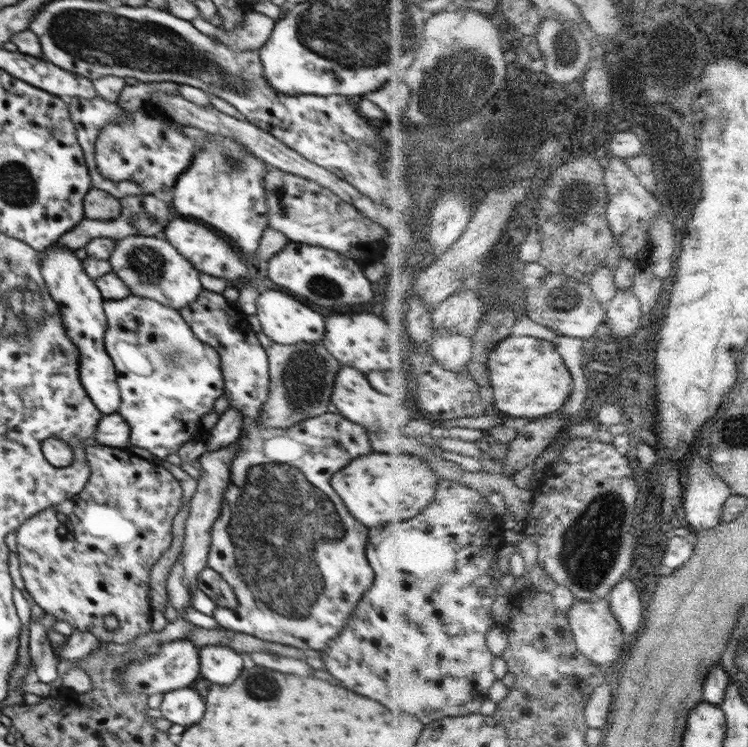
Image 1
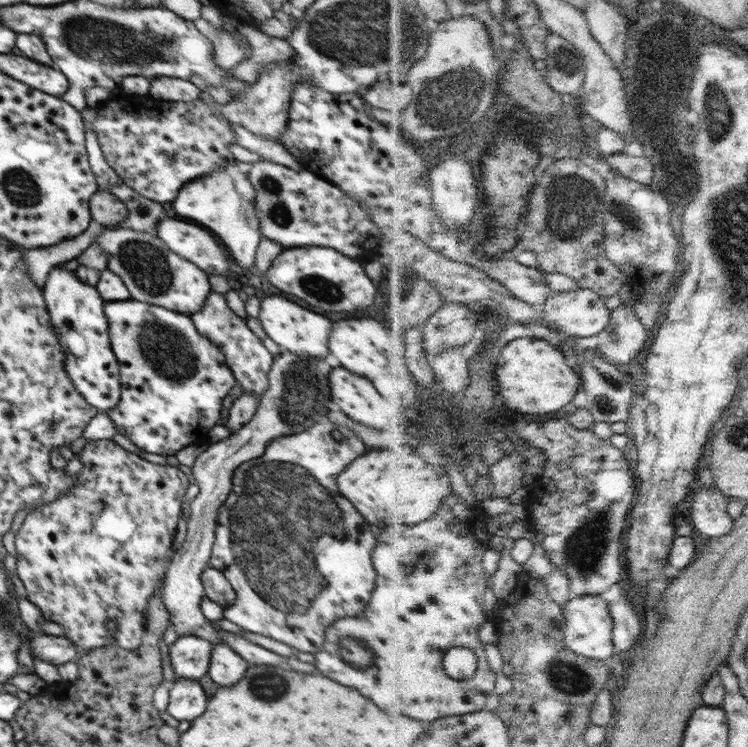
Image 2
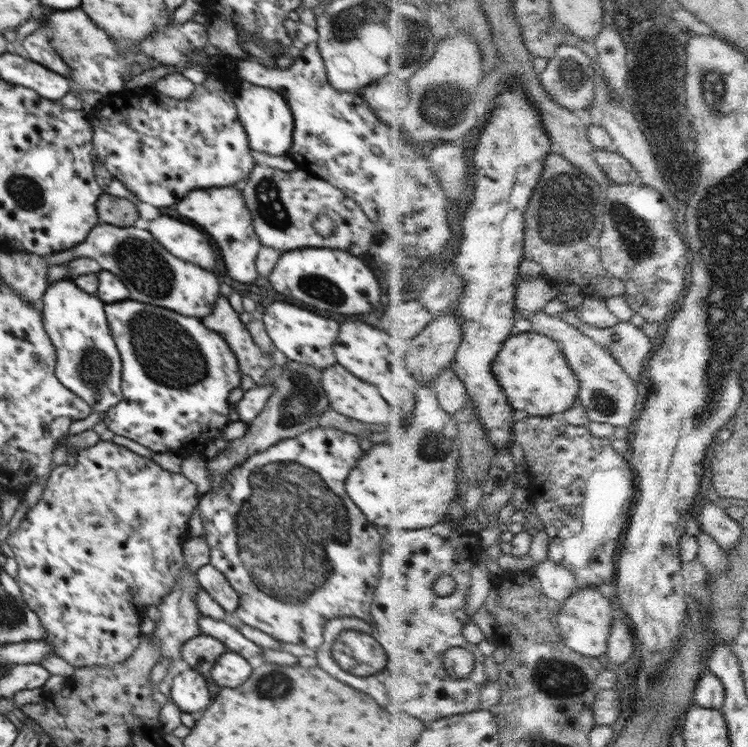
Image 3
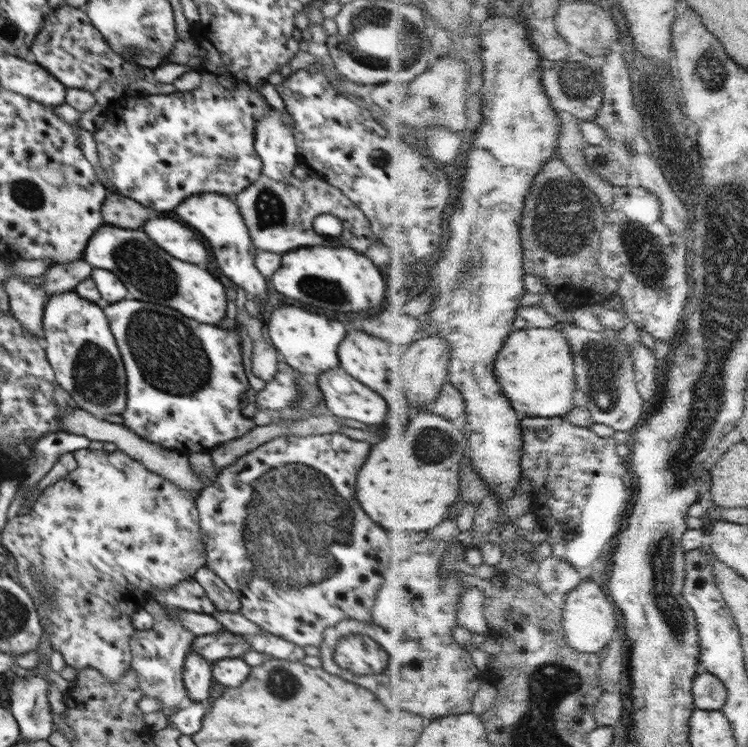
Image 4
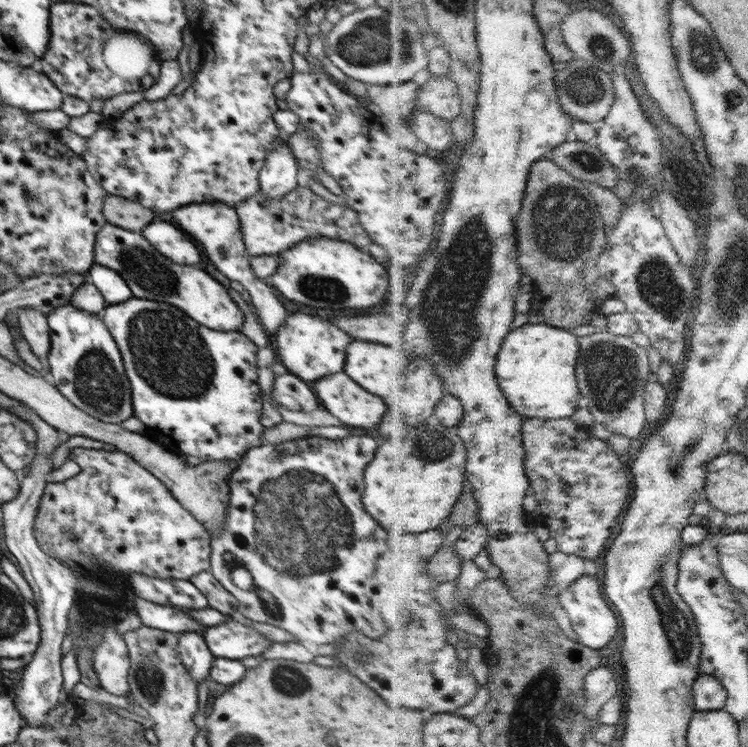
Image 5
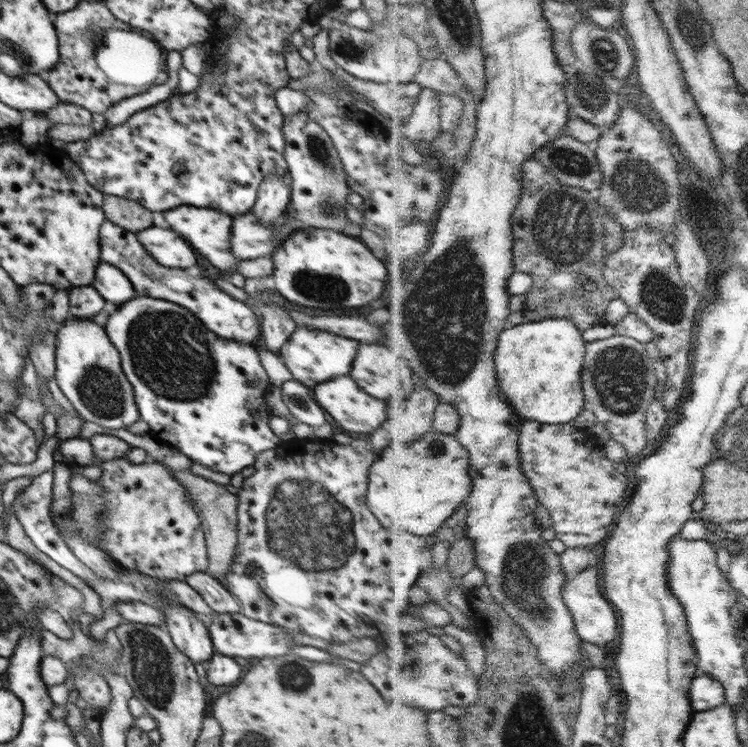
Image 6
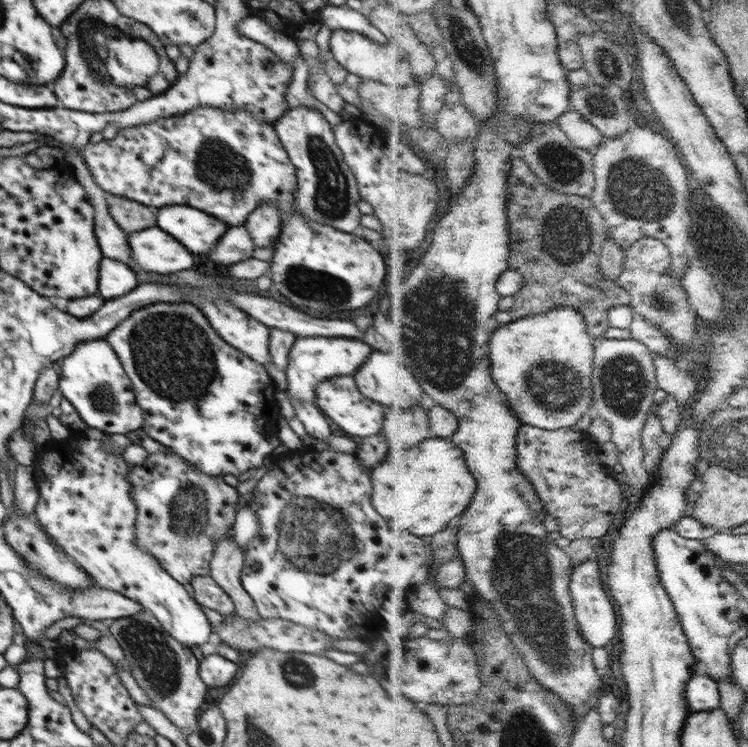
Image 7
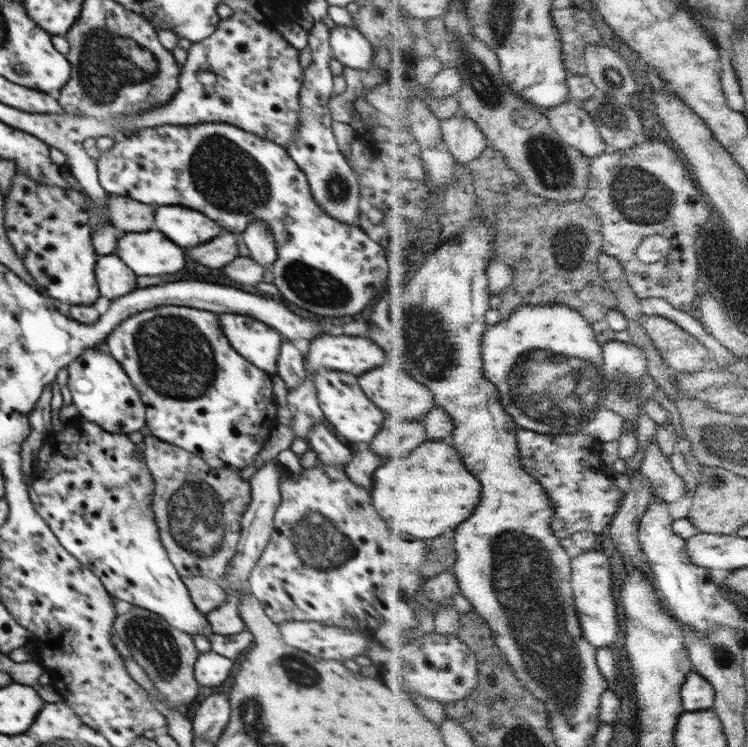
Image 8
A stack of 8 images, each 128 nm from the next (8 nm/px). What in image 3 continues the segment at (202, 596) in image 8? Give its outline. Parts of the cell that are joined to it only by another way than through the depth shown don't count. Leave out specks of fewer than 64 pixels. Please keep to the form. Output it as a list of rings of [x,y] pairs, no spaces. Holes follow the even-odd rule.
[[[209,562],[196,571],[197,582],[228,613],[235,612],[239,605],[238,593],[228,580]]]

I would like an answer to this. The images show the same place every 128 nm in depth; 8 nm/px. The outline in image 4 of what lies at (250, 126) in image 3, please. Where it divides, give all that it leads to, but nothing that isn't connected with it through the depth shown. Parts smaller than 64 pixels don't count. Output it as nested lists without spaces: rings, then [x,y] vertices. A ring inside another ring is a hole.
[[[269,108],[254,129],[254,148],[263,163],[261,173],[276,181],[293,176],[292,169],[300,164],[293,127],[282,119],[282,114]]]

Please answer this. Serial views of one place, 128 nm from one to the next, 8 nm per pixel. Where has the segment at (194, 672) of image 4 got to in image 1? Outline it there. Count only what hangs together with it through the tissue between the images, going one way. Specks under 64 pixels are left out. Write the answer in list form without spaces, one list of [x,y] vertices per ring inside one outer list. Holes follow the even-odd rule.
[[[194,686],[180,688],[163,696],[160,710],[166,720],[185,727],[198,724],[204,714],[205,700]]]

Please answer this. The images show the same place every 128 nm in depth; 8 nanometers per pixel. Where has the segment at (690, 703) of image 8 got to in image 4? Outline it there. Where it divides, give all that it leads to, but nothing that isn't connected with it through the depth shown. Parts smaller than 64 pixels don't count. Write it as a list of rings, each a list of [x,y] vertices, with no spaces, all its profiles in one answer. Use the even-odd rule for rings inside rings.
[[[710,671],[698,675],[694,694],[697,708],[704,710],[723,710],[729,701],[726,683]]]

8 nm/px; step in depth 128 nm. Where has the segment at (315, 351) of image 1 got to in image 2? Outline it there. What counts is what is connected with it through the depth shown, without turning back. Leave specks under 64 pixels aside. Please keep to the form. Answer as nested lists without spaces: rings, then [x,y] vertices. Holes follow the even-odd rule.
[[[282,349],[279,355],[273,357],[268,375],[269,385],[260,398],[254,416],[240,430],[220,442],[211,444],[196,457],[191,466],[191,480],[198,484],[199,492],[191,502],[190,518],[187,519],[188,532],[184,543],[174,553],[160,590],[160,597],[170,613],[170,621],[178,636],[192,634],[192,630],[205,626],[208,622],[200,608],[202,597],[205,596],[201,575],[209,566],[219,509],[231,492],[234,471],[242,463],[262,456],[270,441],[302,432],[314,423],[322,421],[320,418],[326,416],[332,406],[328,382],[330,370],[332,368],[322,358],[298,356]]]

